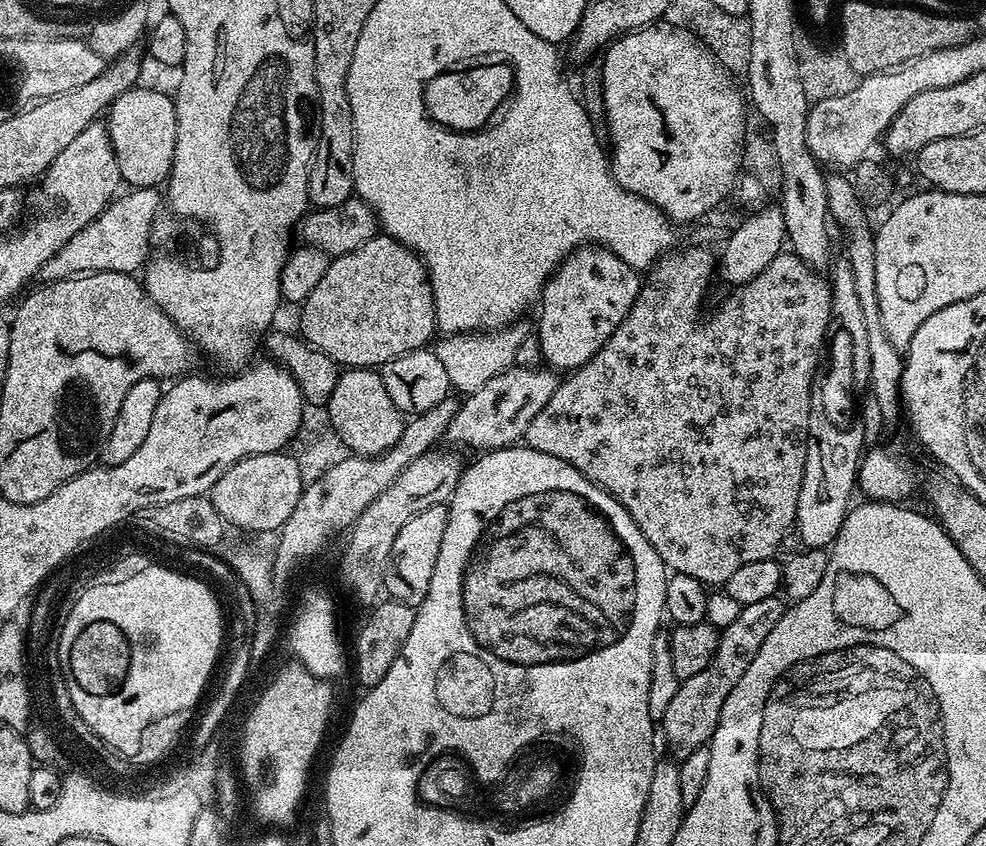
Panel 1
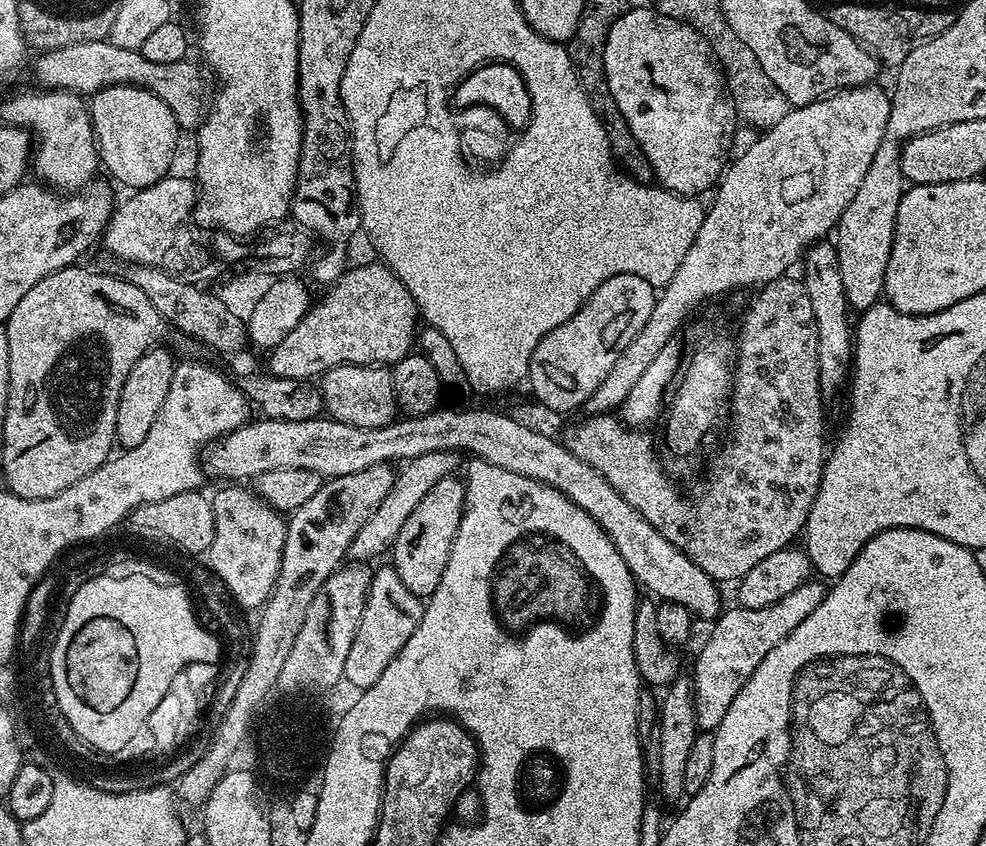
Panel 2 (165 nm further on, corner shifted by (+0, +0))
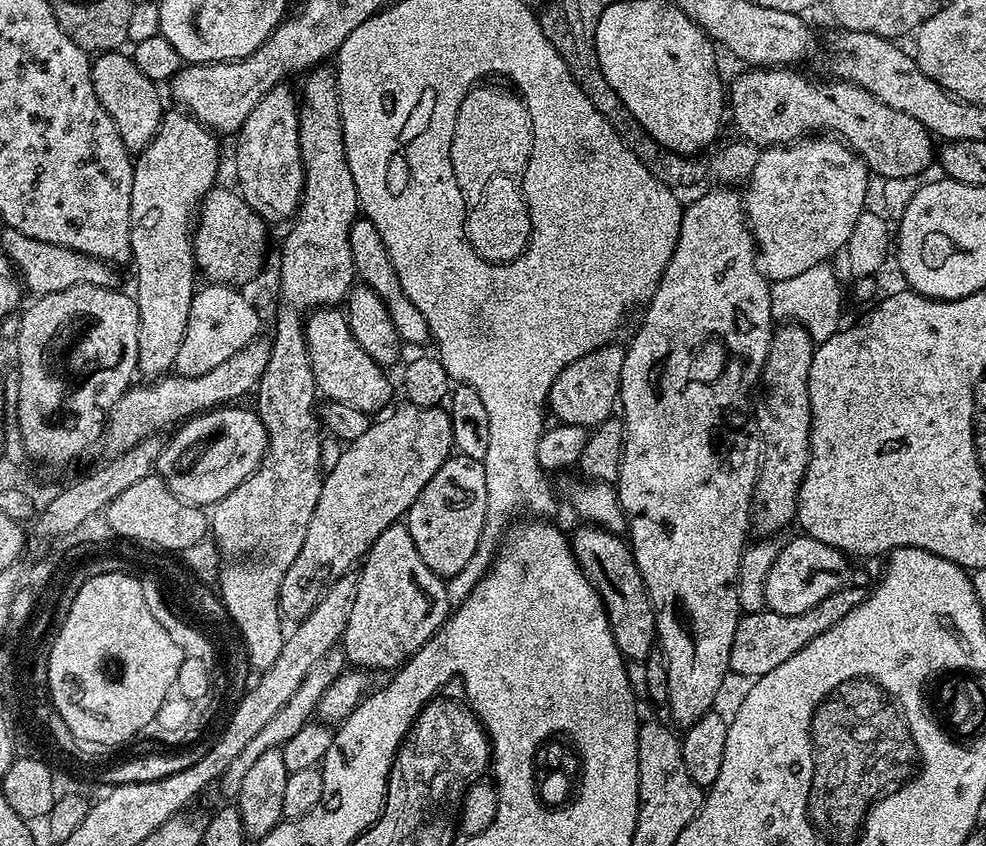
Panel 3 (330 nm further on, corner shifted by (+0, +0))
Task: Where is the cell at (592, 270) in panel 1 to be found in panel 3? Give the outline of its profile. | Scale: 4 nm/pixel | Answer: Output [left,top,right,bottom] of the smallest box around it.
[547,342,625,429]

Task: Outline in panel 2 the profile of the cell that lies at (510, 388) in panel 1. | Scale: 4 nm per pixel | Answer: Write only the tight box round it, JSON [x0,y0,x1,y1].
[347,452,461,562]

